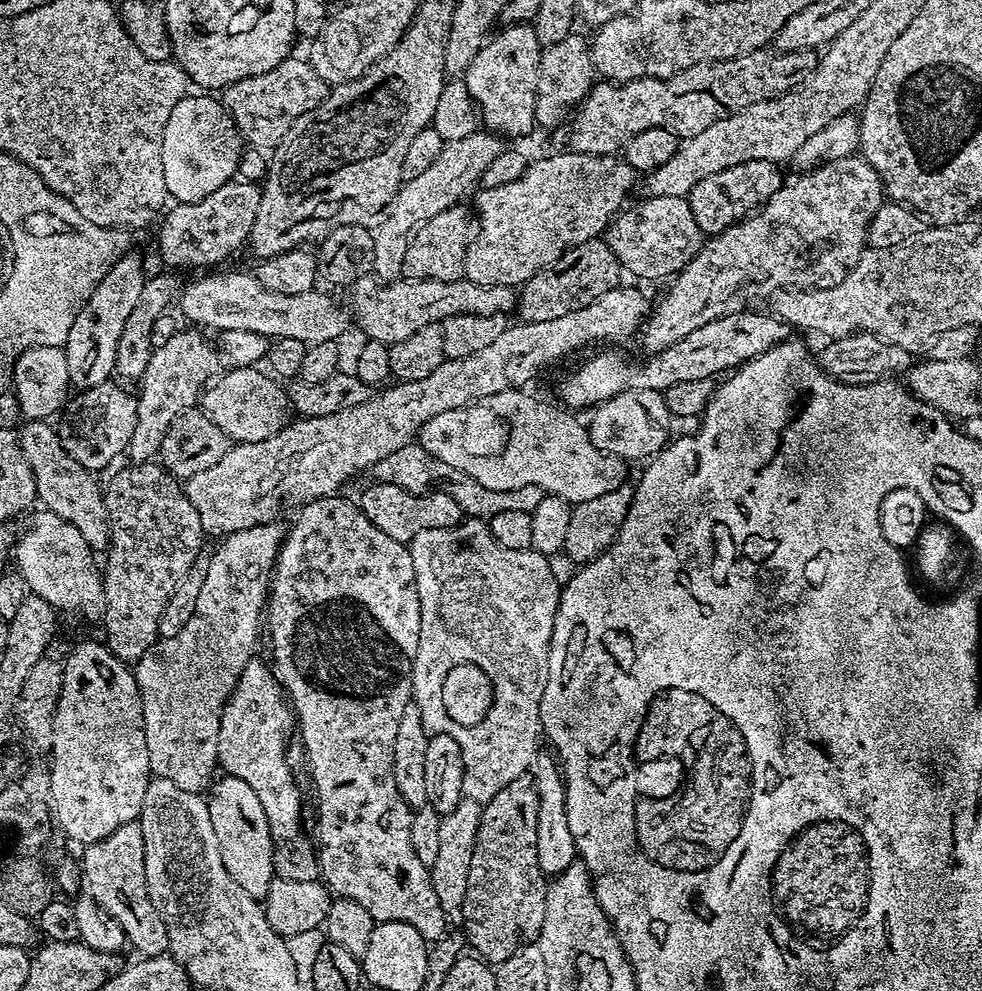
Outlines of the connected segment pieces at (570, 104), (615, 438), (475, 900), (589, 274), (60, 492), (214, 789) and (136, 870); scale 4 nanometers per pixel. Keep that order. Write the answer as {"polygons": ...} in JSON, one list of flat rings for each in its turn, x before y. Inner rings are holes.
{"polygons":[[[579,34,562,38,562,42,547,45,541,51,536,91,536,123,542,129,552,128,559,120,567,121,580,101,588,95,594,83,590,44]],[[626,390,606,402,596,405,591,413,592,421,587,421,588,437,605,456,616,456,619,460,647,461,669,443,668,431,674,417,664,401,662,392,654,390]],[[528,774,516,776,514,782,510,782,510,786,502,786,502,790,498,790,498,794,494,794,494,798,490,798,490,802,483,805,478,834,476,835,474,854,470,858,470,878,466,882,466,898,464,899,462,909,462,915,464,915,464,928,462,927,462,932,466,937,467,943,470,945,471,951,479,959,492,966,506,962,506,958,513,956,525,944,539,941,542,922,546,922,546,894,548,893,548,884,546,883,544,871,538,866,538,830,536,829,538,826,538,790,536,789,537,781,535,779,531,780,530,777,531,775]],[[597,238,587,240,578,246,569,248,563,252,550,266,546,266,541,272,535,272,518,292,519,319,525,324,530,322,550,322,550,318,558,318,562,314,570,314,570,310,582,310,582,306,590,306,594,298,606,294,611,288,621,287,622,269,618,258,614,258,614,250,610,250,607,239]],[[47,419,29,420,22,424,21,428,18,428,20,449,34,476,37,501,47,511,70,522,70,526,74,526,78,534,86,538,89,548,107,549,109,526,101,481,96,481,99,479,93,473,78,466,78,462,74,462,74,458,70,458,70,454,62,450,62,442,55,427]],[[227,774,221,775,211,785,211,792,212,796,207,797,210,822,214,822,214,834,218,834,222,862,226,862,230,878,234,878,234,882,238,882,246,894,263,901,276,876,276,867,270,822,262,810,261,793,254,791,242,778]],[[139,820,126,822,126,826,118,826,112,834,102,838,98,842,87,845,83,849,84,857,79,857,78,867,82,873,82,888,87,895,98,902,98,906,103,906,122,926,124,939,129,945,137,948,141,957,162,956,168,952,168,931,166,930,166,921,162,914,154,906,150,898,150,890,146,886,146,846,142,839,142,826]]]}

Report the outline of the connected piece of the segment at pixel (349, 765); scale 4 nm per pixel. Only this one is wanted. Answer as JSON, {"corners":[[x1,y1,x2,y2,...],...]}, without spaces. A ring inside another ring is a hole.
{"corners":[[344,494,311,500,296,514,296,521,292,529,287,529,286,539,276,557,270,595,266,601,266,632,272,635,272,656,276,659,274,671,294,709,307,767,312,767,315,807,324,804,324,820,318,816,314,820,315,839,324,836,324,845,319,848,324,851,319,879,329,893,341,900,358,902,358,906,363,906,379,923,406,922,414,926,425,940,435,942,449,931,449,917,442,902,438,902,438,894,434,894,430,869,422,866,418,854,414,854,412,849,411,815,391,816,392,796,396,792,392,769,394,734,398,734,398,721,412,699,412,690,410,677,388,688,388,684,384,684,384,680,388,680,384,672,410,675,412,660,418,650,421,615,412,550,408,544,378,530,378,526,366,518,359,503,352,501,351,504],[328,636,360,636,360,640,344,640,344,644,356,644,356,648,352,648,352,652,348,652,348,648,340,652,340,640,328,640],[308,668,316,668,316,672,340,672,340,668,380,672,380,688,376,688,376,692,360,688,356,696,332,696,328,688,320,688,320,684,312,688,308,676,300,676,300,672,308,672],[352,736,380,736,380,740,352,740]]}

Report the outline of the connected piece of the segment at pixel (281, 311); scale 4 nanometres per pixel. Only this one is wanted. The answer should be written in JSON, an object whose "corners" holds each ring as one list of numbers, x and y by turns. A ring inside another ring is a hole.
{"corners":[[216,270,213,271,211,274,202,274,198,280,192,280,183,285,180,289,180,294,178,297,178,308,180,304,180,312,179,315,183,317,185,316,186,319,189,320,189,325,192,326,203,326,205,329,208,328,217,328,217,333,224,333,226,331,252,331,254,334,262,335,267,338,275,338,281,340,282,338,298,338,304,344,317,344,318,342,330,342,331,340,339,341,341,339,340,335,343,334,344,331,347,330,348,324,350,328,350,316,347,311,344,312,342,309,339,308,338,305,335,304,334,301,331,300,330,297,327,296,326,293,320,292,321,290,313,290,310,292,303,292,302,294,278,294,274,290,266,290,266,286,262,286,262,282,256,279,255,275,251,271,248,272,220,272,224,270]]}

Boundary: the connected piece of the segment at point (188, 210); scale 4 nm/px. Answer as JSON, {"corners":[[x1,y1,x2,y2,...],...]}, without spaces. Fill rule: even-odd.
{"corners":[[233,178,227,180,222,186,218,186,214,194,206,194,206,198,198,202,173,203,163,213,159,221,160,233,156,236,160,256,169,264,165,265,172,270,180,270,176,268,208,270,213,266,223,265,220,263,231,252,236,252,240,247,244,248,248,244,254,218,258,218,260,189,259,183,243,178]]}

